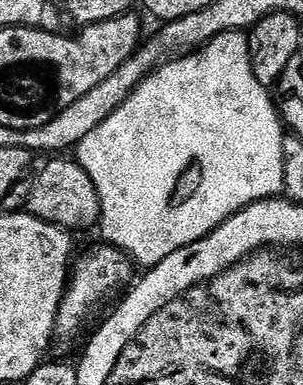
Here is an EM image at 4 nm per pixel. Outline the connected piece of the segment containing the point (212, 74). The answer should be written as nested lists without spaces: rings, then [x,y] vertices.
[[[243,32],[221,34],[198,50],[168,60],[143,79],[133,90],[130,98],[116,112],[109,114],[109,118],[105,118],[105,122],[101,122],[101,126],[97,126],[93,134],[86,136],[77,149],[78,164],[89,174],[89,178],[93,178],[93,186],[97,186],[100,211],[97,228],[98,231],[103,231],[102,239],[112,248],[122,250],[138,267],[140,264],[143,270],[150,270],[156,268],[165,258],[169,258],[169,254],[205,238],[214,228],[221,227],[229,217],[236,216],[250,204],[278,197],[283,191],[285,124],[281,119],[280,109],[271,101],[271,96],[267,92],[270,92],[268,85],[259,81],[253,70],[251,42]]]

